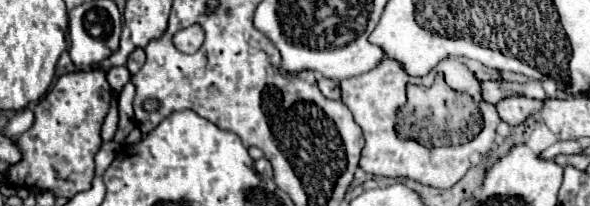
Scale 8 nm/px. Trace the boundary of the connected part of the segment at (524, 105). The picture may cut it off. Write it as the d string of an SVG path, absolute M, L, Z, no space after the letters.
M514 96L514 98L506 98L506 100L498 102L496 110L498 110L498 116L500 116L508 126L518 126L518 124L522 124L526 118L536 116L542 106L543 102L541 101L522 98L522 96Z

